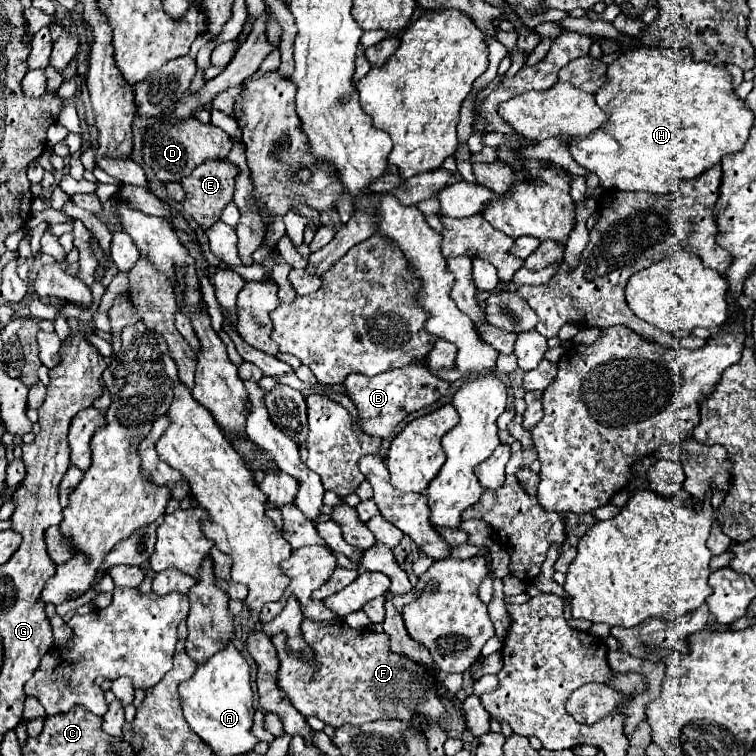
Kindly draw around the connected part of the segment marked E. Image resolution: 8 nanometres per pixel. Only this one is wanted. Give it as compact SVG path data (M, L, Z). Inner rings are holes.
M205 161L181 183L187 197L183 211L203 229L219 221L221 209L231 199L237 167L229 161Z

